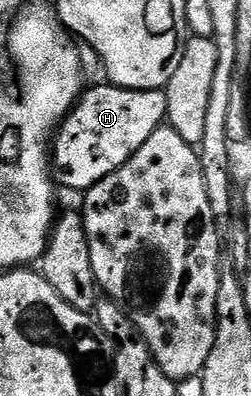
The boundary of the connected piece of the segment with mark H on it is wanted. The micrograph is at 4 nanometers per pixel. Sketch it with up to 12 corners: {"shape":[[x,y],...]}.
{"shape":[[85,88],[54,177],[93,189],[165,124],[164,89]]}

